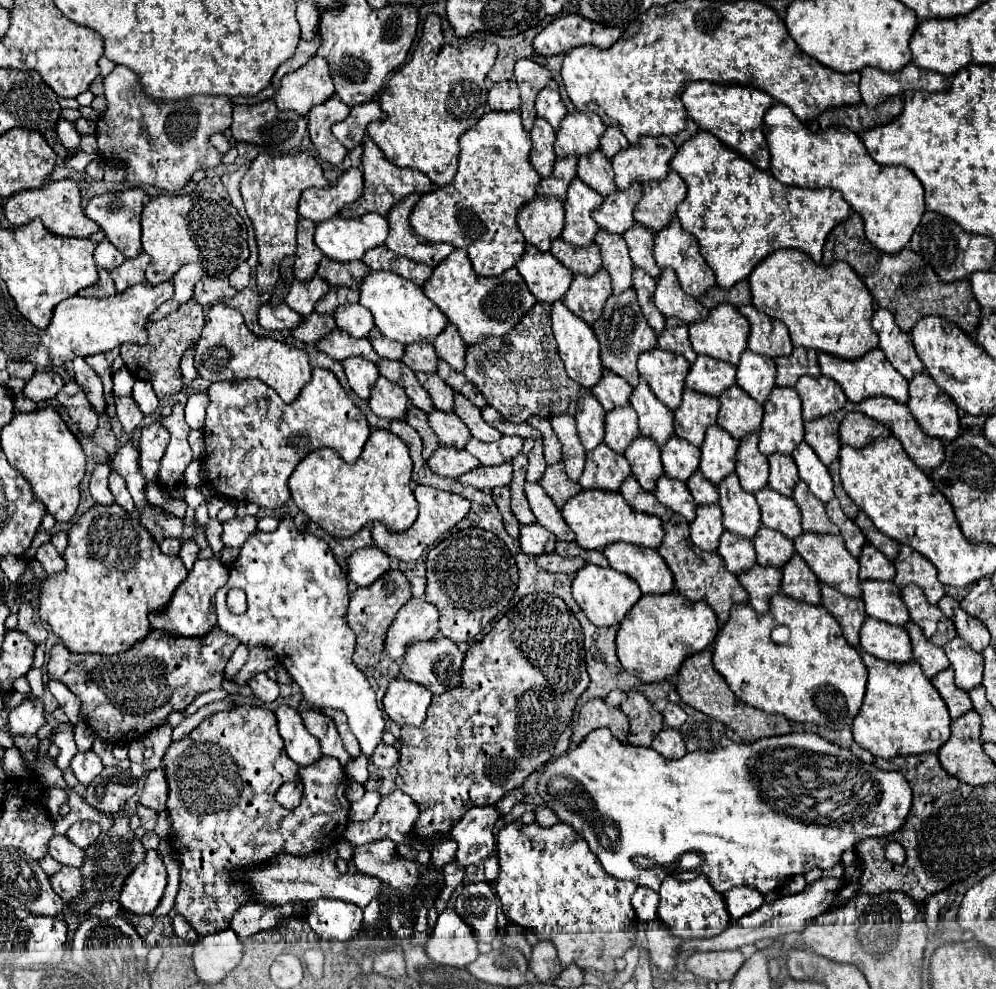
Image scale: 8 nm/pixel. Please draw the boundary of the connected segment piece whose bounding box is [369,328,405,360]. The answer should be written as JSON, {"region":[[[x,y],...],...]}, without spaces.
{"region":[[[373,328],[369,332],[369,340],[375,348],[375,352],[381,356],[381,358],[387,358],[387,360],[399,360],[405,352],[405,346],[399,344],[399,342],[391,342],[391,340],[385,340],[385,336],[381,332],[377,332],[377,328]]]}

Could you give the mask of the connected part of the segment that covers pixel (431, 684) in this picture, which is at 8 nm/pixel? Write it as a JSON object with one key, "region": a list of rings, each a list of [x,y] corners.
{"region":[[[445,636],[421,642],[409,648],[401,662],[401,674],[407,680],[423,684],[433,696],[441,696],[461,684],[463,654],[457,644]]]}

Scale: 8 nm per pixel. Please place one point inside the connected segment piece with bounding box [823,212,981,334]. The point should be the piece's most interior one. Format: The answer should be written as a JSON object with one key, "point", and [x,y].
{"point":[903,284]}

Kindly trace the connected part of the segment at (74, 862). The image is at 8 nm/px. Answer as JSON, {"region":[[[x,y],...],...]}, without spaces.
{"region":[[[53,836],[47,844],[47,850],[49,850],[49,856],[53,856],[59,864],[67,864],[67,866],[75,866],[75,868],[81,866],[81,860],[85,854],[67,836]]]}

